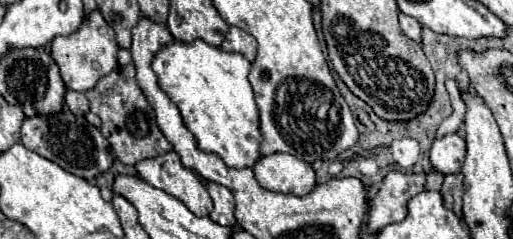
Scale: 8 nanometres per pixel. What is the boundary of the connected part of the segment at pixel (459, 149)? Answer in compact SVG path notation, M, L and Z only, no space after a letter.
M447 134L437 138L431 146L431 164L441 174L459 172L465 162L465 140L463 136Z

